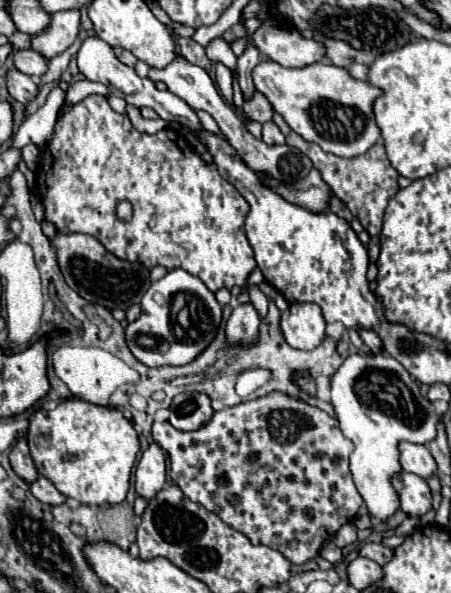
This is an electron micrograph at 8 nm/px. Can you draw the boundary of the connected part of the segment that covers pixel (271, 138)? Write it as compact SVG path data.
M269 120L269 122L263 124L263 142L269 144L269 146L285 142L285 136L281 134L281 130L277 128L277 124L273 120Z

